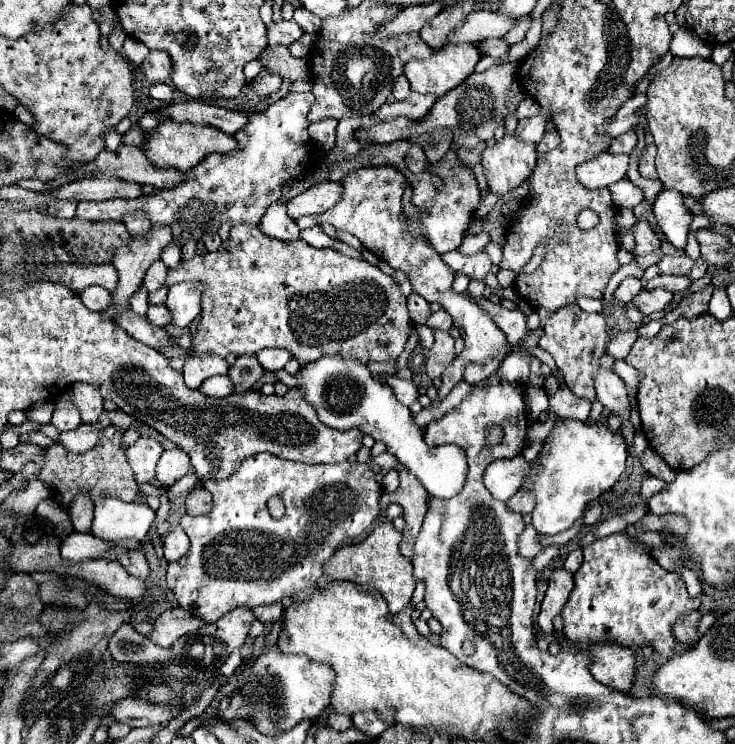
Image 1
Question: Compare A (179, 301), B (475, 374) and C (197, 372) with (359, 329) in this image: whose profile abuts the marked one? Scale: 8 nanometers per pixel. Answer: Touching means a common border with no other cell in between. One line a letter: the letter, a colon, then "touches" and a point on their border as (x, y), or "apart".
A: touches (199, 288)
B: apart
C: touches (208, 353)

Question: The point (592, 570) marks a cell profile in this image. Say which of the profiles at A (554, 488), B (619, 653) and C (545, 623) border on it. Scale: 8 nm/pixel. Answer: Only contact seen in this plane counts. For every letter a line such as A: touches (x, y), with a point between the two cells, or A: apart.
A: apart
B: touches (613, 643)
C: touches (570, 593)

